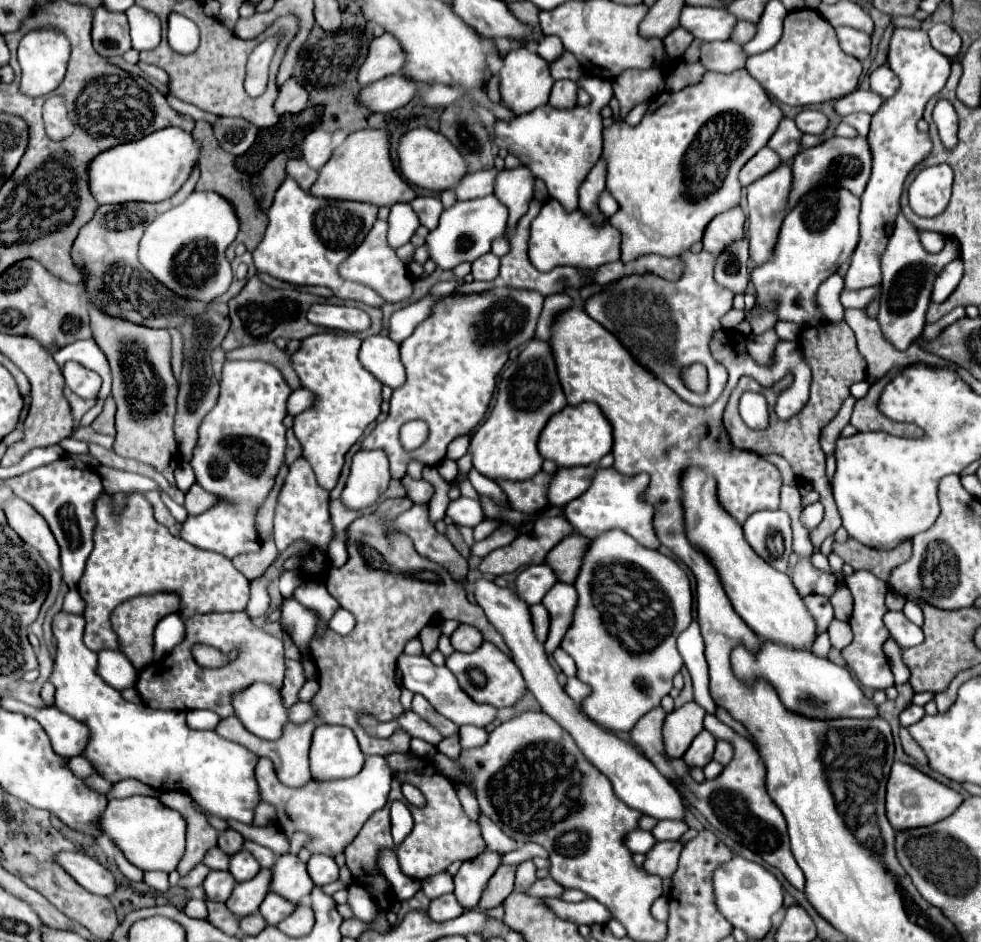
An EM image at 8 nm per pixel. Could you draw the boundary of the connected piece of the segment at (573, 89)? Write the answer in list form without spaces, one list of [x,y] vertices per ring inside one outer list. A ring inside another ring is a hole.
[[[568,79],[556,81],[548,103],[556,109],[570,109],[570,107],[576,107],[576,95],[578,95],[578,83]]]

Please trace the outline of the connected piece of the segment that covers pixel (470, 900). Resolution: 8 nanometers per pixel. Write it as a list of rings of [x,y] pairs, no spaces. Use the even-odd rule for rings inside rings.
[[[484,851],[480,857],[474,857],[470,861],[464,861],[460,871],[454,875],[454,895],[460,899],[460,905],[464,909],[474,909],[482,889],[486,887],[488,879],[494,875],[496,867],[500,865],[500,853]]]

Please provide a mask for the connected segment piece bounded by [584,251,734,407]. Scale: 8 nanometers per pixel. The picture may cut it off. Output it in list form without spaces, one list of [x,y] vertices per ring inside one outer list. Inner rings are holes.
[[[688,251],[682,253],[680,259],[684,261],[684,273],[678,281],[668,281],[654,273],[634,273],[604,285],[600,293],[584,303],[584,311],[604,329],[614,333],[644,369],[654,373],[684,401],[696,407],[706,407],[720,397],[728,379],[724,365],[710,355],[710,341],[712,335],[722,329],[720,319],[732,309],[734,293],[716,283],[716,257],[712,253]],[[694,363],[702,363],[708,369],[708,389],[704,393],[690,391],[682,379],[682,369]]]

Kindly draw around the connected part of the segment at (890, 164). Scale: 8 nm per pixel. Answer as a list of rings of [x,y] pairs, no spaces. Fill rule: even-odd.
[[[894,27],[888,65],[900,79],[900,89],[894,97],[886,99],[882,107],[872,115],[872,125],[868,133],[868,145],[872,149],[872,175],[862,193],[860,211],[860,241],[852,255],[850,269],[844,277],[844,287],[850,291],[880,285],[880,255],[894,231],[896,213],[900,211],[900,193],[906,175],[916,163],[920,163],[932,149],[928,133],[920,133],[916,123],[922,119],[926,103],[942,91],[950,75],[950,59],[930,45],[928,33],[924,29],[904,29]]]

